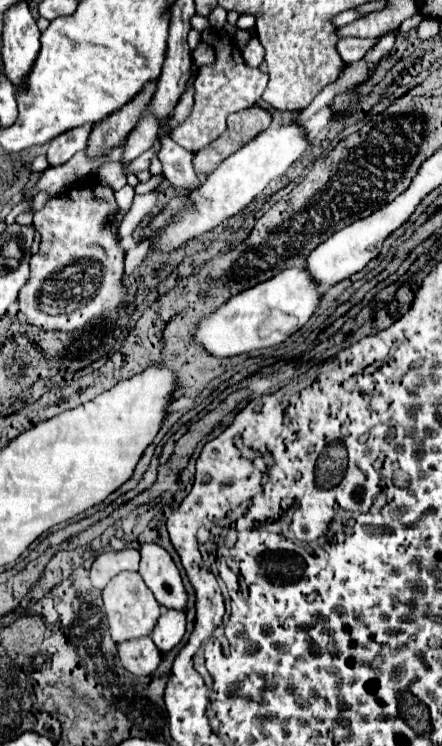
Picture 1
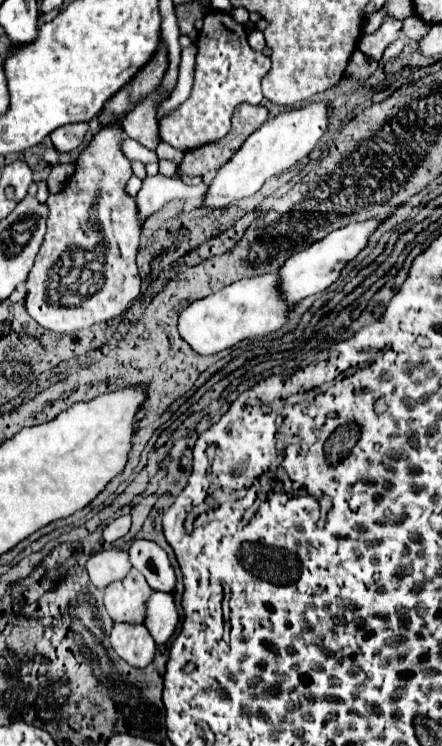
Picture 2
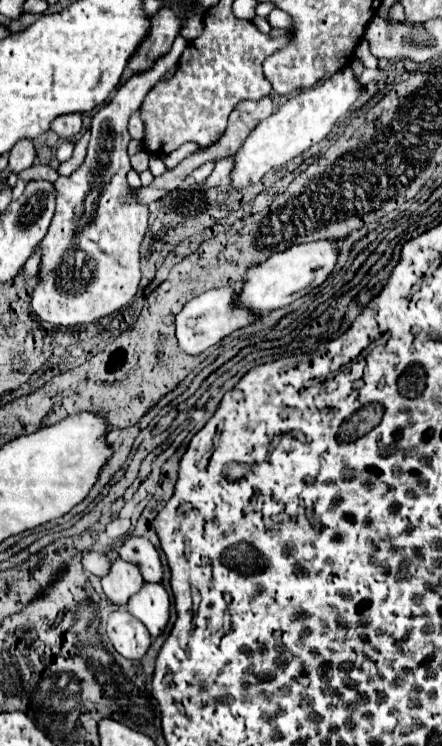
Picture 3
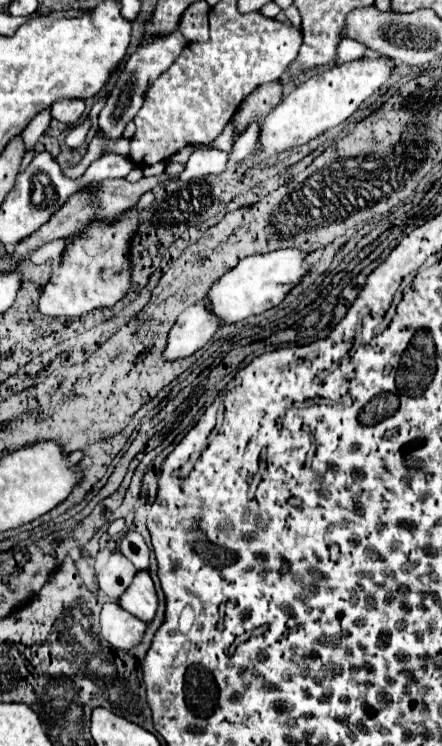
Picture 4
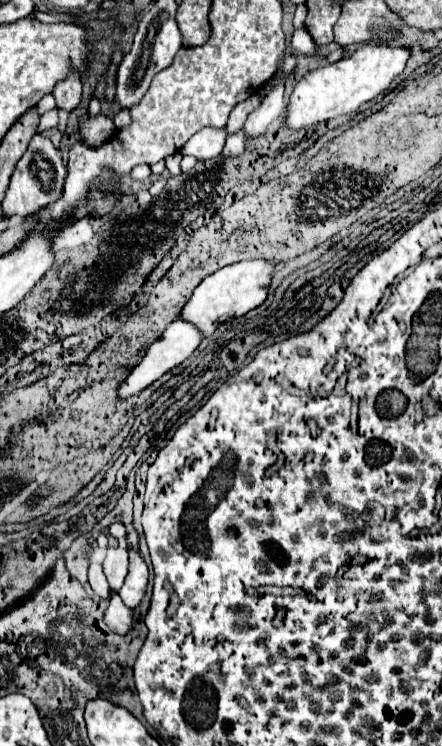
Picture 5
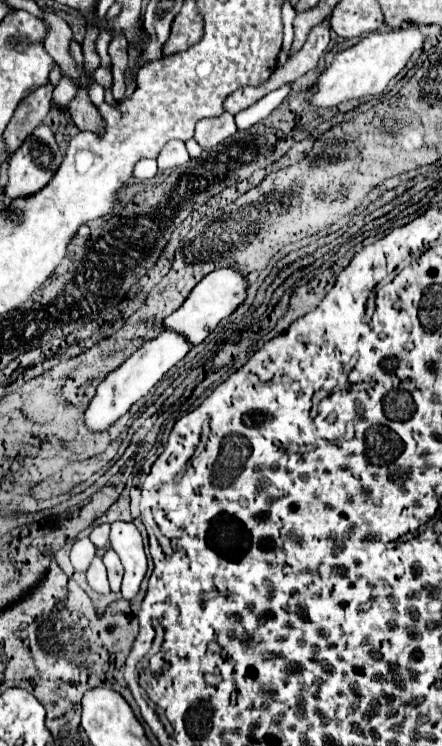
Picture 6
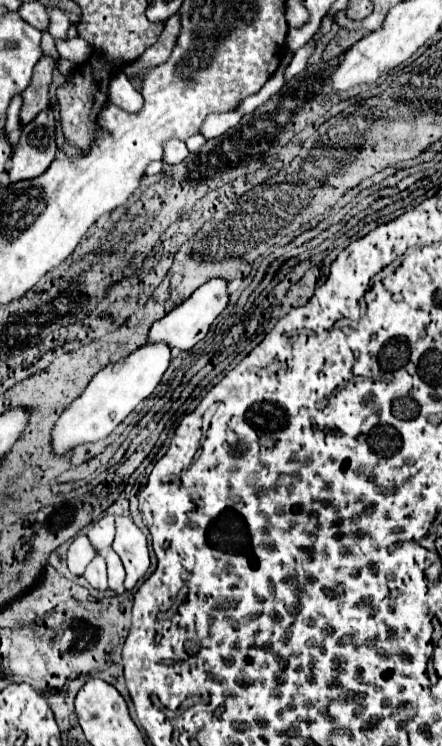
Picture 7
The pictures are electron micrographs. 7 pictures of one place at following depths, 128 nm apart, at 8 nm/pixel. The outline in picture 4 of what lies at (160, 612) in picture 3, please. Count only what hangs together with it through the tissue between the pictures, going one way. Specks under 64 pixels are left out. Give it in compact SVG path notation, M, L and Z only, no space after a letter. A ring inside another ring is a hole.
M136 572L132 584L126 588L126 592L120 596L120 606L140 618L142 622L150 622L156 614L158 606L158 596L152 584L152 578L148 572Z

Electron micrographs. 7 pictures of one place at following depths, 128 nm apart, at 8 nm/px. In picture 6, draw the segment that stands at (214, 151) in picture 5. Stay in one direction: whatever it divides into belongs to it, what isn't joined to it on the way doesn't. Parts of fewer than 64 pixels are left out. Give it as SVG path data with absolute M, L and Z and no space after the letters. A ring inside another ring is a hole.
M224 112L218 118L204 118L196 124L194 138L202 148L210 148L220 144L222 140L230 138L236 132L236 122L232 120L232 114Z

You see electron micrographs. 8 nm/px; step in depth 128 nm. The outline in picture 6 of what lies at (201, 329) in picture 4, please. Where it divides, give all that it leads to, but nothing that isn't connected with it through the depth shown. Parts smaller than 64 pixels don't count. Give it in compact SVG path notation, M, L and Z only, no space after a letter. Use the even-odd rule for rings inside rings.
M162 330L158 338L144 342L142 348L138 348L122 366L118 366L116 370L112 370L96 388L94 398L90 400L86 412L84 412L84 424L90 432L104 432L108 430L118 418L122 418L127 413L132 404L136 404L140 398L144 398L148 394L148 390L178 362L186 356L186 352L190 350L188 340L184 340L184 336L174 334L174 332L166 332Z

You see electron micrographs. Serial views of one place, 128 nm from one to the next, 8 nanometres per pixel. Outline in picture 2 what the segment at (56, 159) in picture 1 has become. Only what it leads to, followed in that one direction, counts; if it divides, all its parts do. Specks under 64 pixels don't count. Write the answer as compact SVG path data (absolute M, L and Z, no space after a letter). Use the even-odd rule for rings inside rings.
M76 122L76 124L56 128L56 132L52 132L50 138L58 152L72 152L74 148L78 148L82 144L86 130L88 130L88 124Z

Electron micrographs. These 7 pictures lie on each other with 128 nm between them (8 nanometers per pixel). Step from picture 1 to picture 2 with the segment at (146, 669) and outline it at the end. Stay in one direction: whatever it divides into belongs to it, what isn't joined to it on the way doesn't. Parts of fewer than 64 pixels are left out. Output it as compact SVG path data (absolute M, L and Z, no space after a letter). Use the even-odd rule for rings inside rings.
M114 624L110 642L116 654L134 668L144 668L154 658L156 644L144 624Z

